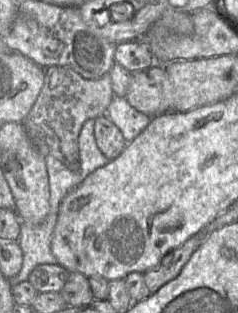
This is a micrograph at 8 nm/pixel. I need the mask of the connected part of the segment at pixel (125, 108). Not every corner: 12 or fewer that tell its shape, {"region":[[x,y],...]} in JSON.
{"region":[[116,95],[105,115],[120,129],[127,143],[153,117]]}

